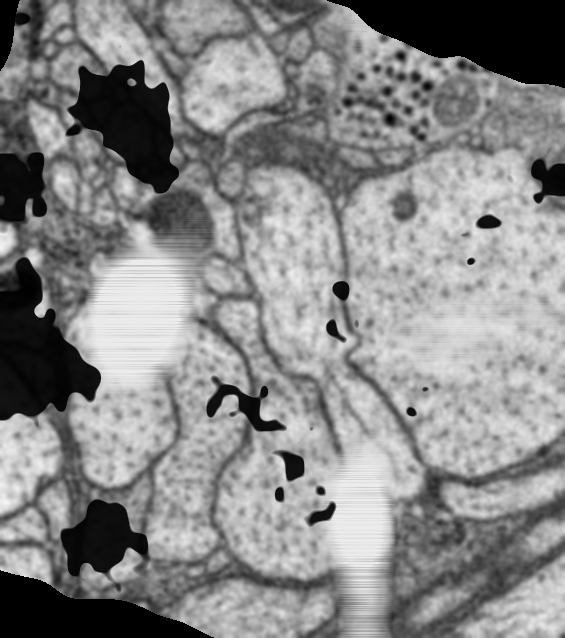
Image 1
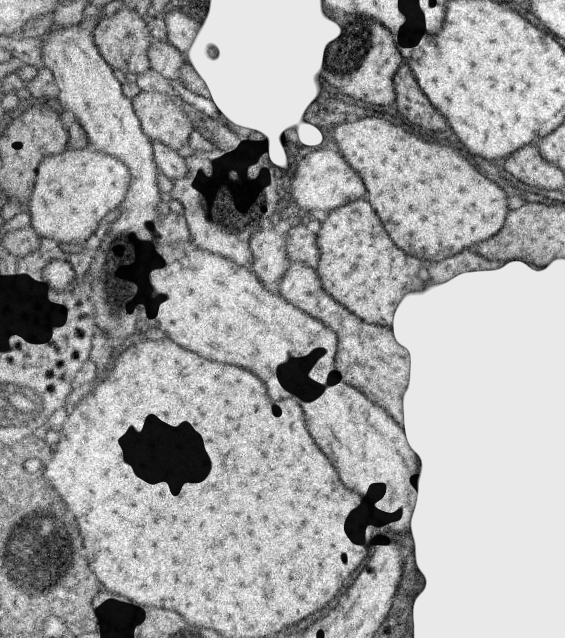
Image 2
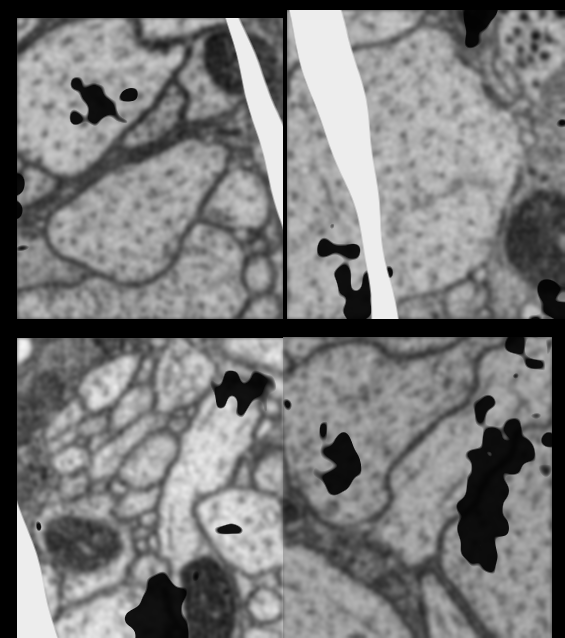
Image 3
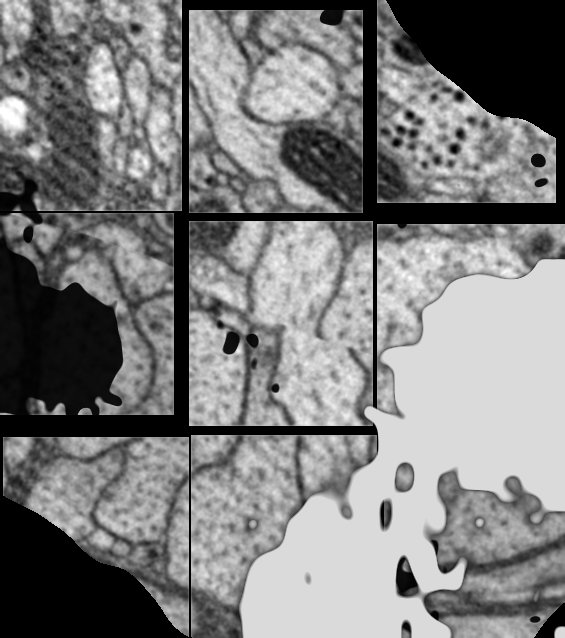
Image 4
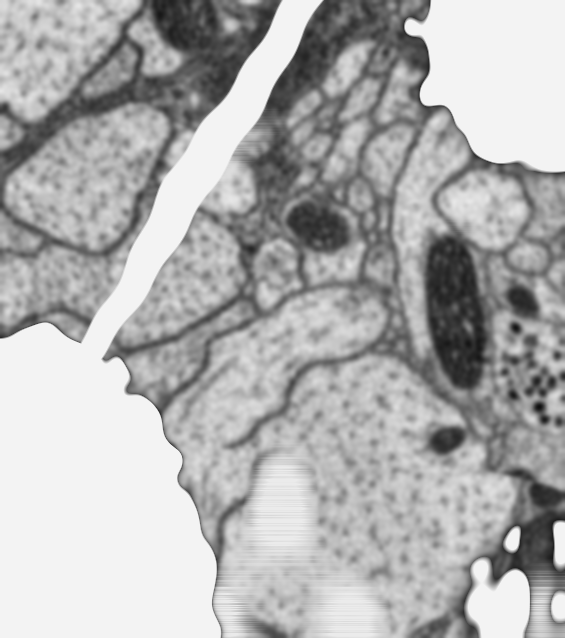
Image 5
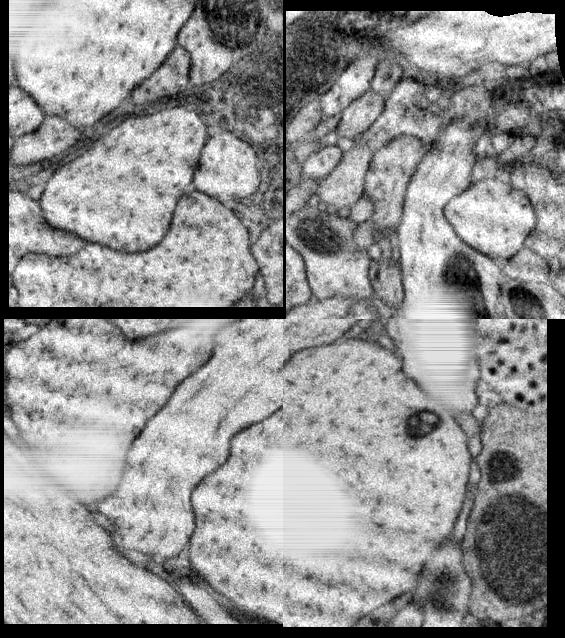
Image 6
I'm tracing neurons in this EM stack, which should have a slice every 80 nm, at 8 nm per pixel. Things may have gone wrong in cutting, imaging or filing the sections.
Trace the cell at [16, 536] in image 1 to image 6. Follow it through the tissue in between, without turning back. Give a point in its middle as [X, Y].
[16, 114]

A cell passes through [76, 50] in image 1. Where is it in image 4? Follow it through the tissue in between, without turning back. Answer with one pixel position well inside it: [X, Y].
[145, 22]

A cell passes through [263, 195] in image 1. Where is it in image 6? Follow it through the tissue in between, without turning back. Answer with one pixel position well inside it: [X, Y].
[249, 377]

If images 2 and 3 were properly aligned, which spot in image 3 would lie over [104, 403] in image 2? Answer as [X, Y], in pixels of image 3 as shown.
[479, 90]

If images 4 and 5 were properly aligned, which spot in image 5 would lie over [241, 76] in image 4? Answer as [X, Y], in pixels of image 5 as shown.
[461, 158]

